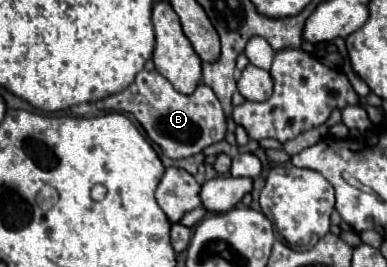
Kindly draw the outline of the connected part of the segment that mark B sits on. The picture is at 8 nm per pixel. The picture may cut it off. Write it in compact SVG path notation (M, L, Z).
M141 71L137 73L135 81L105 99L99 99L95 103L101 111L127 111L137 117L137 121L147 131L149 139L153 139L157 145L161 145L163 153L171 159L183 159L201 153L205 147L219 143L225 139L227 133L227 121L223 107L215 93L207 85L199 85L195 93L183 95L173 89L173 85L157 71Z

